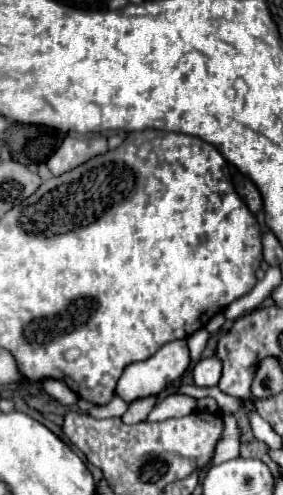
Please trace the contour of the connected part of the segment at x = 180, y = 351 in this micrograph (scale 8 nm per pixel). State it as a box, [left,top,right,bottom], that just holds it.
[116,339,190,403]

